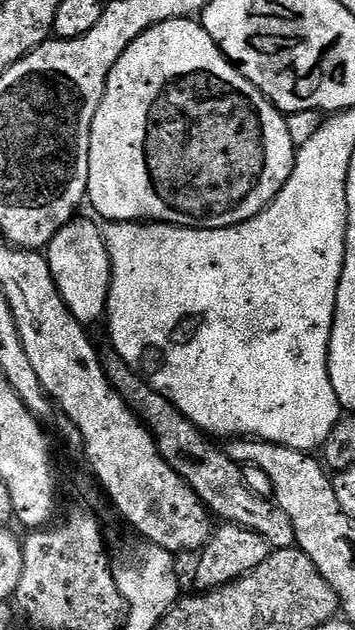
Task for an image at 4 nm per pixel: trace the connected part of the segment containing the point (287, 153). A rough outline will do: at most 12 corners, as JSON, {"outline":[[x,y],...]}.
{"outline":[[201,21],[148,28],[92,120],[107,223],[228,228],[294,170]]}

